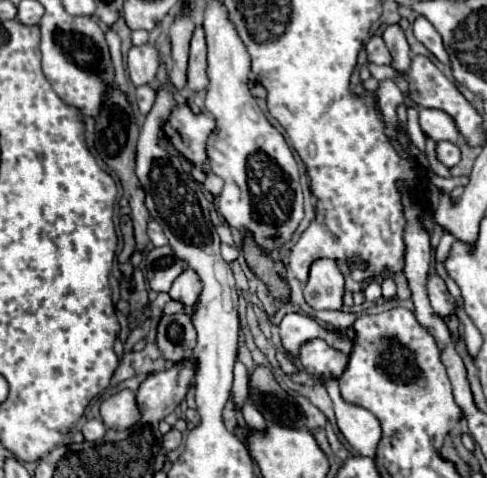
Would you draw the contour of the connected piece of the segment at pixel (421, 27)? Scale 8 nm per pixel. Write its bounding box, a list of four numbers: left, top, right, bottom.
[413,17,451,65]

